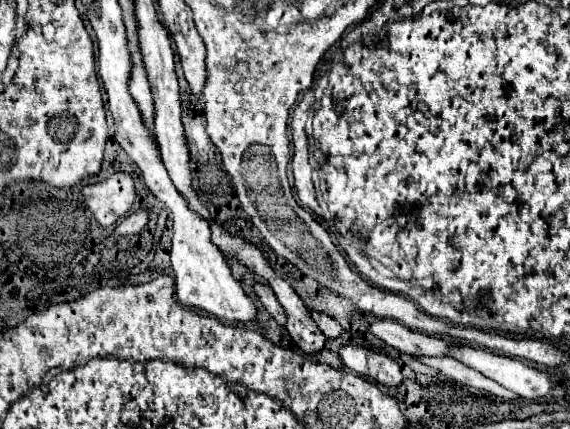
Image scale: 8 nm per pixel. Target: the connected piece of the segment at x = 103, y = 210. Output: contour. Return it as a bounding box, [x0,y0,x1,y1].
[82,172,134,226]

